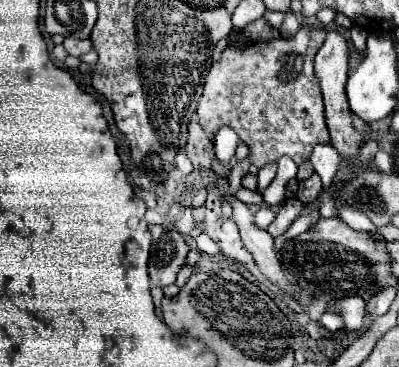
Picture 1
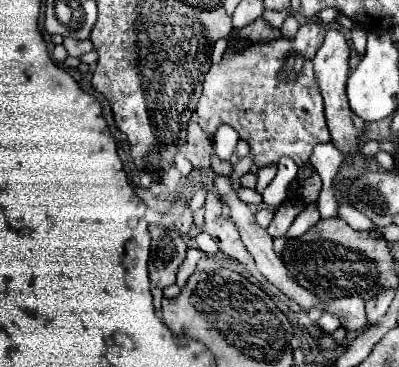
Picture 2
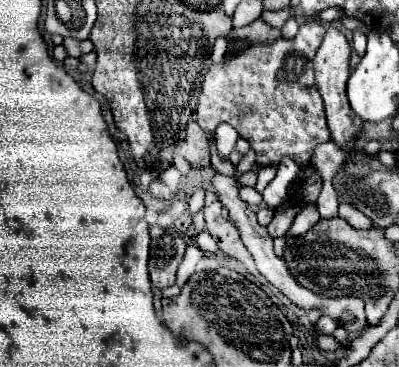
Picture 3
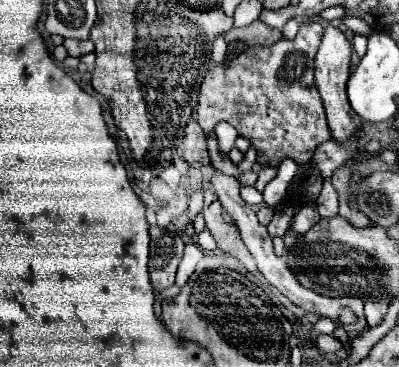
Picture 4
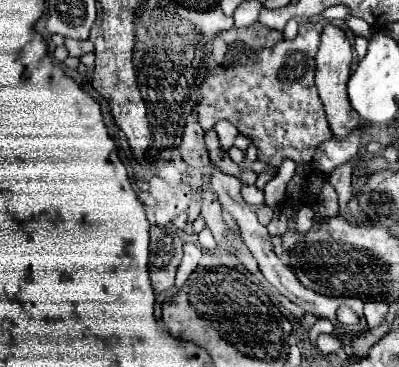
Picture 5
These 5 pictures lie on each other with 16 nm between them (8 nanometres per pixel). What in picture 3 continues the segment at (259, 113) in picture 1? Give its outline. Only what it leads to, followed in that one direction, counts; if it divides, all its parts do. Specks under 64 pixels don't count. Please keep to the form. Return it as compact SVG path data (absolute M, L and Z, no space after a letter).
M308 22L308 24L300 26L296 38L276 40L276 48L272 48L272 44L256 44L256 46L246 48L240 54L226 52L224 60L220 64L214 64L204 78L204 88L200 94L198 108L196 108L200 128L206 134L214 134L214 130L220 122L234 126L236 132L240 134L240 138L248 140L250 148L254 146L258 166L278 164L282 156L290 156L298 166L308 164L312 150L318 144L330 140L330 130L326 126L322 96L318 92L316 80L314 80L314 68L312 68L312 60L314 60L316 50L322 44L324 32L326 32L324 24Z

